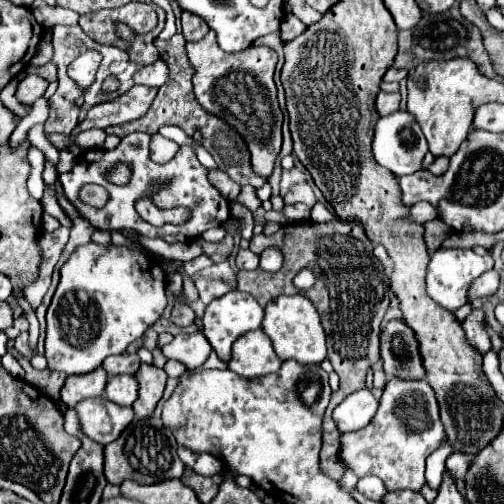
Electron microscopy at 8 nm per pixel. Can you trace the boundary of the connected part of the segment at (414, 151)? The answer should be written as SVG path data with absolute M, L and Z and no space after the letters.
M396 110L394 114L382 116L378 120L372 150L374 150L376 162L380 166L388 168L396 176L406 176L406 174L414 174L422 168L422 160L428 152L428 142L424 138L418 122L412 118L412 114L408 114L406 110Z

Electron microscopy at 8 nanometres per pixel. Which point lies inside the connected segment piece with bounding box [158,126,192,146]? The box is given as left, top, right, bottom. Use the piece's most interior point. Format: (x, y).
(173, 133)

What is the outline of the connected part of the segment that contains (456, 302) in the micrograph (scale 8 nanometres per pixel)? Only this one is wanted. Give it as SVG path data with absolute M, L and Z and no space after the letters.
M444 248L436 250L430 256L430 262L426 274L426 290L432 300L436 300L446 310L454 312L462 304L468 302L468 288L474 278L478 278L482 272L490 270L494 266L492 256L478 256L472 250L462 248Z

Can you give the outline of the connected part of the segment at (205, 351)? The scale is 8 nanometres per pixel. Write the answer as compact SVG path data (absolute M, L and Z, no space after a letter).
M202 332L196 334L178 334L170 344L162 348L164 358L182 362L188 370L194 370L202 366L208 360L208 354L212 352L212 346L208 344L206 336Z

